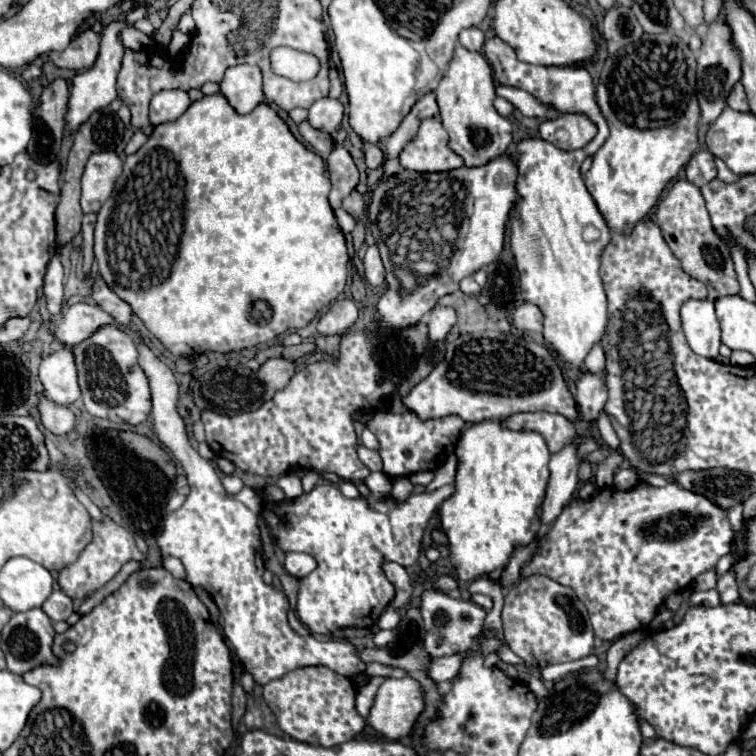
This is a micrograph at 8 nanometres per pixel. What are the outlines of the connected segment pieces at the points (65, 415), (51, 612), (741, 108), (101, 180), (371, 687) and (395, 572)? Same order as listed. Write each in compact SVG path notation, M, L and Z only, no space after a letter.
M38 394L38 412L44 428L58 436L68 434L74 426L74 414L66 406L52 404L52 400L48 400L46 394Z
M56 590L48 596L48 600L42 604L42 610L48 614L50 620L66 620L74 610L72 610L72 600L62 592Z
M734 84L732 92L728 94L728 106L738 110L738 112L748 112L748 100L746 100L746 92L742 88L742 84Z
M94 152L88 158L86 170L82 174L82 210L84 214L98 212L100 206L112 194L114 182L122 172L122 160L116 152Z
M374 677L363 687L358 689L358 696L356 696L356 708L358 712L366 718L372 704L374 704L374 696L376 696L376 690L384 682L383 677Z
M394 562L384 564L384 572L386 572L388 580L390 580L390 582L394 584L394 588L396 588L396 596L394 596L394 600L390 602L390 606L394 606L396 610L408 606L410 600L412 600L412 582L410 582L408 572L406 572L400 564L394 564Z

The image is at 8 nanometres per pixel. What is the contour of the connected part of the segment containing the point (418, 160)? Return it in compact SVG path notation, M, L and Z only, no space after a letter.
M438 118L422 122L416 138L400 154L400 164L414 172L446 172L464 166L464 160L448 148L448 132Z

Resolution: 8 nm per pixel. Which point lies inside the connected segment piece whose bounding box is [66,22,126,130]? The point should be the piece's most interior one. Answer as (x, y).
(93, 89)

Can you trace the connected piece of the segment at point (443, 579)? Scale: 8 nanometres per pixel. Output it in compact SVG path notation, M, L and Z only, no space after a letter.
M440 576L434 584L434 588L442 590L442 592L450 592L450 590L456 590L458 588L458 580L454 576Z

